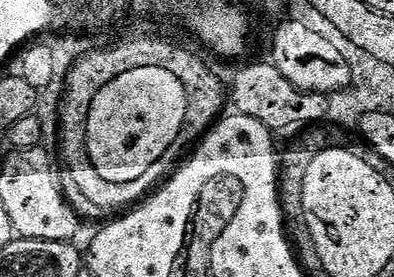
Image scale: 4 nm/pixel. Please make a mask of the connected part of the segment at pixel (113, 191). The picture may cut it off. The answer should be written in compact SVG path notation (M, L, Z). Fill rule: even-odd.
M61 108L61 148L63 158L67 164L67 174L76 179L77 186L85 193L85 198L95 206L101 206L105 210L117 208L125 204L140 201L147 193L150 193L171 171L174 160L178 159L178 152L171 146L161 158L149 166L146 173L140 178L135 178L131 183L109 182L101 178L97 170L92 166L91 158L87 150L87 120L91 108Z

